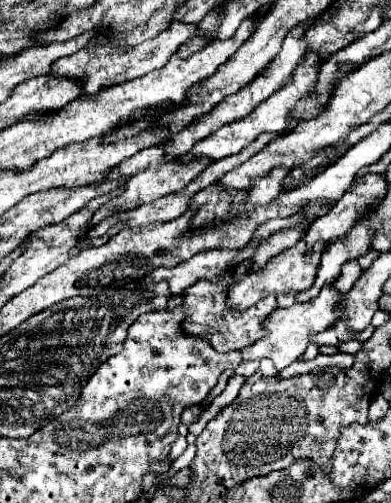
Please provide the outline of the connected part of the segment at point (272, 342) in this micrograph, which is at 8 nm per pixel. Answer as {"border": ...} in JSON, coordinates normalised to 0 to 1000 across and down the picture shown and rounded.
{"border":[[[829,571],[813,586],[813,594],[803,594],[803,602],[752,602],[737,614],[706,614],[685,626],[685,634],[670,642],[675,654],[675,670],[665,670],[639,694],[619,698],[619,718],[614,722],[634,722],[634,718],[665,718],[665,714],[696,714],[706,734],[726,734],[737,730],[747,718],[757,718],[788,690],[788,670],[798,666],[798,658],[829,658],[834,650],[844,650],[844,642],[854,642],[854,634],[864,630],[864,590],[854,571]]]}

